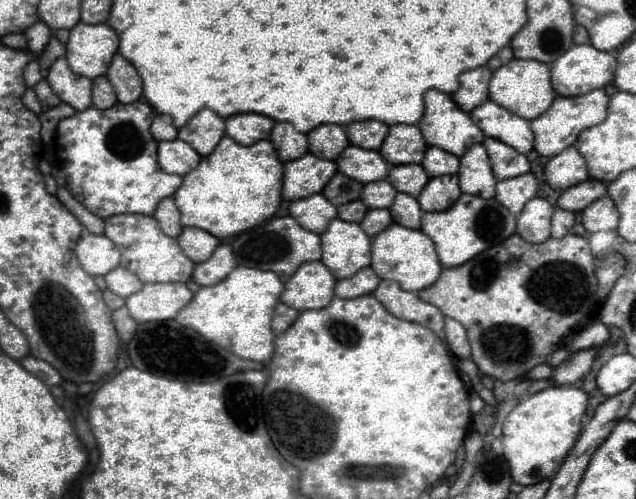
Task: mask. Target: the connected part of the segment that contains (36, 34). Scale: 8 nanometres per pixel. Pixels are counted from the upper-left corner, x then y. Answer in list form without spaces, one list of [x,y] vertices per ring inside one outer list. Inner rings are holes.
[[[42,21],[34,23],[32,27],[28,27],[28,29],[24,31],[24,37],[26,37],[26,41],[28,41],[28,49],[30,49],[34,55],[40,55],[42,49],[46,47],[48,39],[50,39],[50,33],[52,33],[50,27],[48,27],[46,23],[42,23]]]

